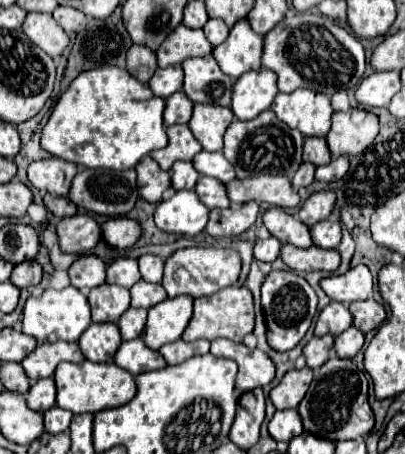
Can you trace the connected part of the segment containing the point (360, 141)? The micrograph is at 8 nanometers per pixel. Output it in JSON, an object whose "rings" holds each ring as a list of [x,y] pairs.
{"rings":[[[355,107],[345,113],[333,115],[331,131],[325,139],[333,157],[357,155],[373,143],[377,133],[379,133],[377,115]]]}

